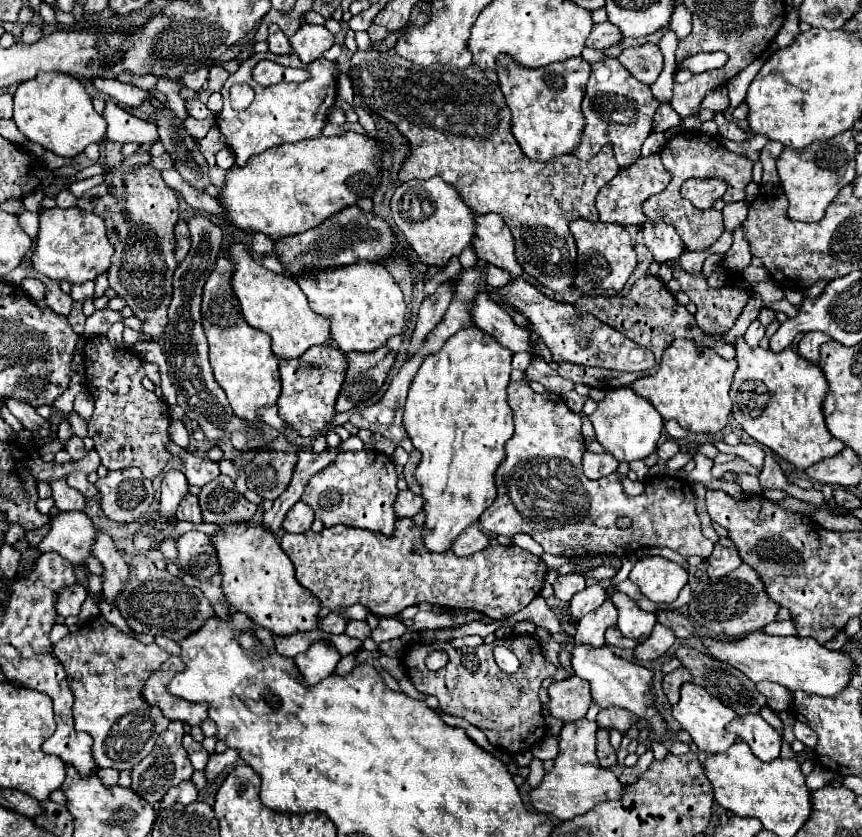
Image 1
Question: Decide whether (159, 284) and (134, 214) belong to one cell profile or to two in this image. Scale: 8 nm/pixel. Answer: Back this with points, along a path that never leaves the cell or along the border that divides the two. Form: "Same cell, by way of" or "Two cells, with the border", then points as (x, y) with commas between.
Same cell, by way of (157, 268)

